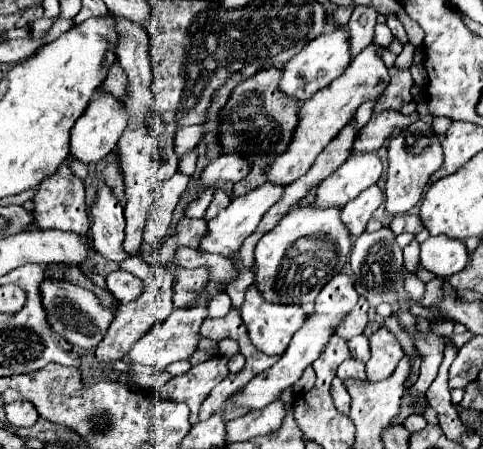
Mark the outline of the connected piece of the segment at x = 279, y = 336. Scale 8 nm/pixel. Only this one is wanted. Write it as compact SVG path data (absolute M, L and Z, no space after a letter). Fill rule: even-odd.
M250 287L246 293L246 301L240 309L242 321L248 329L248 337L252 341L252 345L266 353L266 355L282 355L292 339L292 335L302 327L306 315L302 311L302 307L296 305L276 305L276 303L268 303L262 299L262 295L256 291L256 287Z

